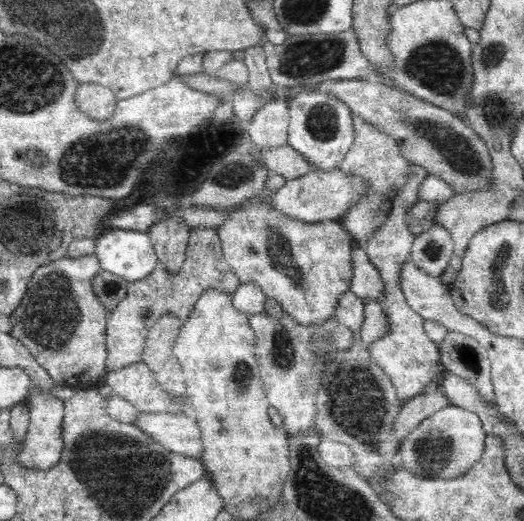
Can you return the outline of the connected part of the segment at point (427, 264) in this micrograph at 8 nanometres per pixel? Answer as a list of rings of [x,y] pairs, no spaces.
[[[433,226],[414,239],[409,259],[431,277],[440,277],[452,260],[453,248],[449,230]]]

